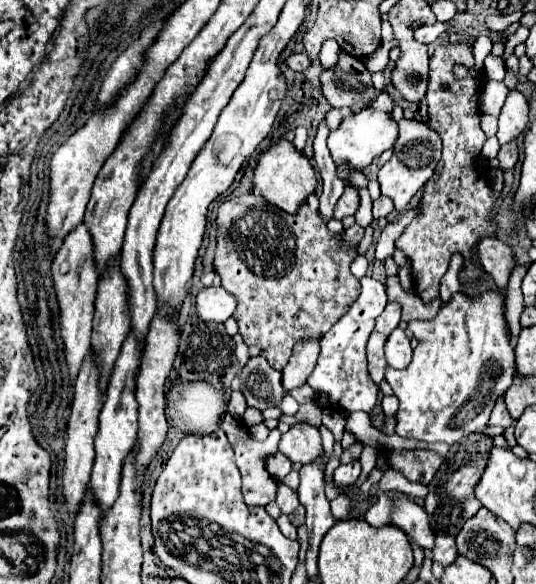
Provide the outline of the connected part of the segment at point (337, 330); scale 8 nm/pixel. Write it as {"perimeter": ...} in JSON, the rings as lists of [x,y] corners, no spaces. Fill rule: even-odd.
{"perimeter":[[[364,276],[360,280],[362,292],[358,300],[350,306],[350,310],[322,336],[320,340],[320,356],[316,362],[314,372],[308,378],[308,384],[318,390],[326,392],[330,398],[330,404],[340,410],[356,412],[364,410],[370,412],[376,402],[378,402],[378,386],[370,380],[368,370],[366,370],[366,340],[374,328],[374,320],[382,314],[388,296],[386,296],[386,286],[370,276]]]}

